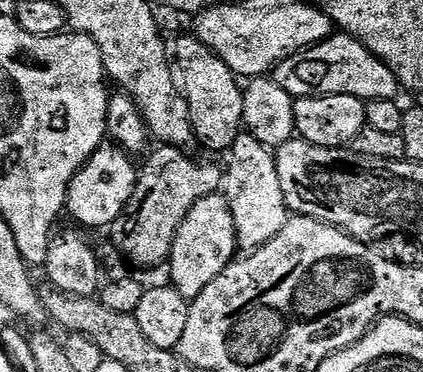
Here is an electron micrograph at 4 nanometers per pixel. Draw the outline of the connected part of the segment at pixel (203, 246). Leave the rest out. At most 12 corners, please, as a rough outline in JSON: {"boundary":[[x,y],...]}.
{"boundary":[[230,200],[188,211],[168,258],[169,284],[193,299],[235,260]]}

